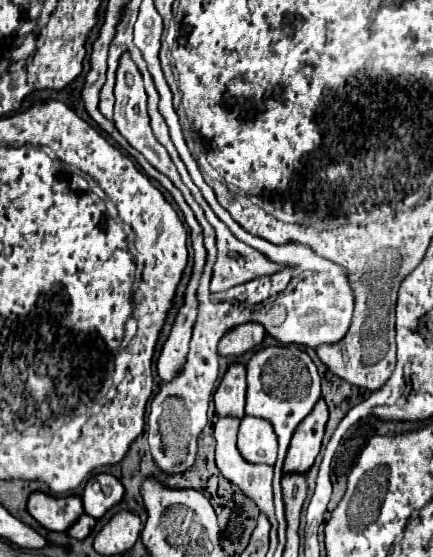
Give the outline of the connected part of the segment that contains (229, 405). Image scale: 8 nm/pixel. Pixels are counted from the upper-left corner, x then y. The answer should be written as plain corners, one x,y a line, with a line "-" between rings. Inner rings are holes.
231,363
215,389
215,409
219,415
235,415
243,417
245,411
245,365

